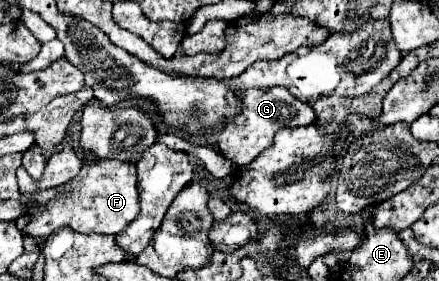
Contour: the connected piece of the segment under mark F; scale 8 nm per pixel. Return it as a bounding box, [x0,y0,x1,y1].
[19,161,139,237]

